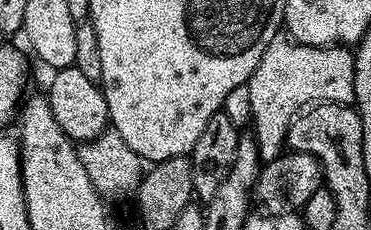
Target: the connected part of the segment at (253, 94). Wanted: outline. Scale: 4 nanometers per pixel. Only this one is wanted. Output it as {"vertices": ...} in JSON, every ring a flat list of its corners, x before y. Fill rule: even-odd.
{"vertices":[[277,35,261,56,246,85,252,129,263,163,274,161,286,144,287,132,294,118,315,104,349,104,355,96,353,53,344,46,306,47]]}

